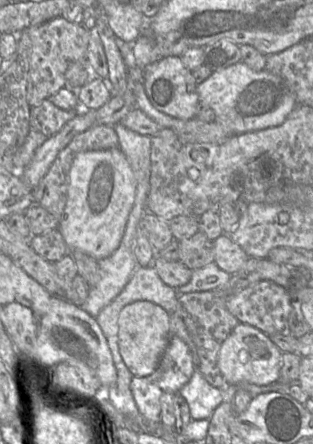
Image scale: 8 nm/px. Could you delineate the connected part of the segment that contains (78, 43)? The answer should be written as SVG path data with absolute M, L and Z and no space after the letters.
M62 16L28 28L32 47L26 100L30 107L35 107L66 86L65 72L70 63L85 61L90 31L82 24L69 22Z

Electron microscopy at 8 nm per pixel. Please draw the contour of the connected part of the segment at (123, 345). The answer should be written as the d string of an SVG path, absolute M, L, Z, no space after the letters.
M146 300L126 305L118 317L118 346L120 355L133 376L152 374L169 343L170 314L161 306Z

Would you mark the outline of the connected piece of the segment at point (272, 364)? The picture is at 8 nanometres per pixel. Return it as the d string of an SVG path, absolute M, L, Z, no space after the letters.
M239 322L224 340L218 367L228 384L269 385L279 381L283 352L258 328Z

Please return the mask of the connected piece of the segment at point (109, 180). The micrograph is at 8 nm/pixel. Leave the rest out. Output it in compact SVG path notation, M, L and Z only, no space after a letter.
M119 147L77 153L68 175L66 204L58 222L68 251L82 251L96 260L113 254L123 237L135 194L133 171Z

